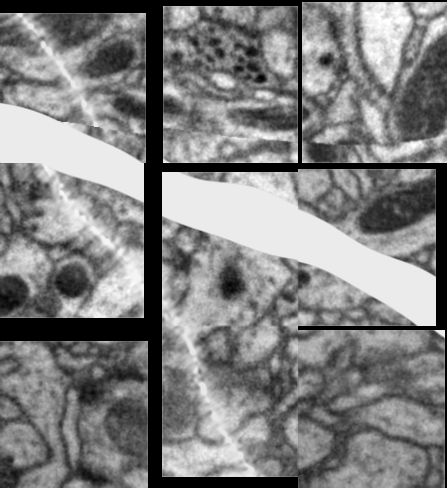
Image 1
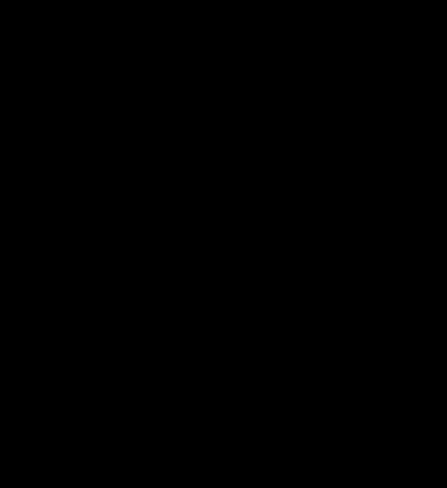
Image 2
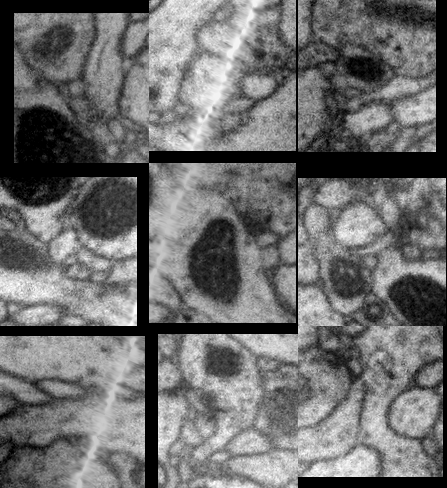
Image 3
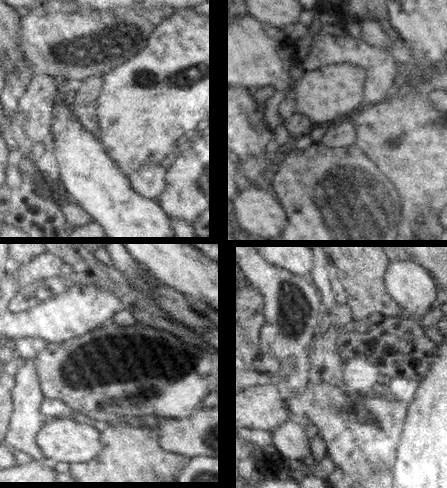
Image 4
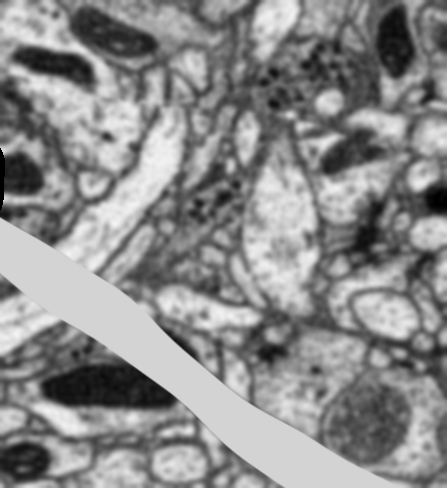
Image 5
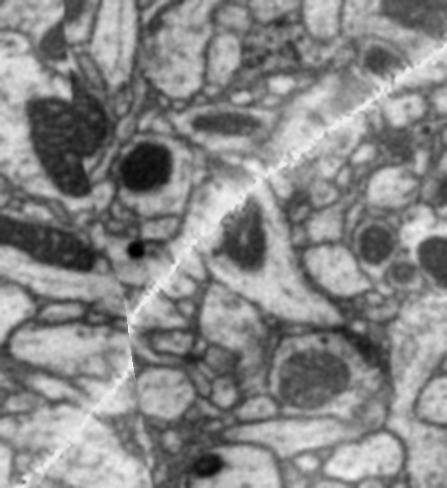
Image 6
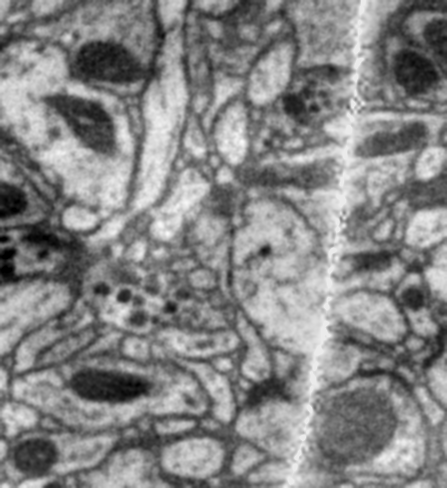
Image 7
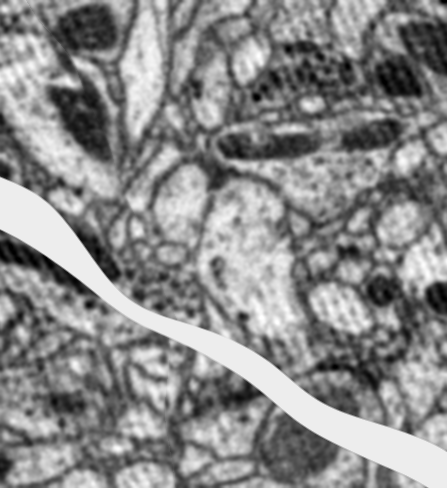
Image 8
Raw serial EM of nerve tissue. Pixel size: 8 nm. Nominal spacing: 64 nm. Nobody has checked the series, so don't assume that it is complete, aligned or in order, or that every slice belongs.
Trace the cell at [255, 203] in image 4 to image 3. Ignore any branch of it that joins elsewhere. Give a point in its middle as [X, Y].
[412, 413]

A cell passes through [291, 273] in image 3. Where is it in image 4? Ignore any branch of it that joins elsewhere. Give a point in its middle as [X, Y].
[338, 90]

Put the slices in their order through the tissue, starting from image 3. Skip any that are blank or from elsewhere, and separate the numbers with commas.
3, 6, 1, 8, 7, 5, 4

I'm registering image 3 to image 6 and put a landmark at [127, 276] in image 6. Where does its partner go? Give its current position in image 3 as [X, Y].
[95, 318]

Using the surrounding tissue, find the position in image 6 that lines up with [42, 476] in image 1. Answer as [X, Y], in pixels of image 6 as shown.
[418, 433]

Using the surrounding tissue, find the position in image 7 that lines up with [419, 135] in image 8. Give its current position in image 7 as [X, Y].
[444, 134]

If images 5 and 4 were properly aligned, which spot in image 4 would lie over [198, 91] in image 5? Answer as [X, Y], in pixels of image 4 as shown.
[14, 100]

